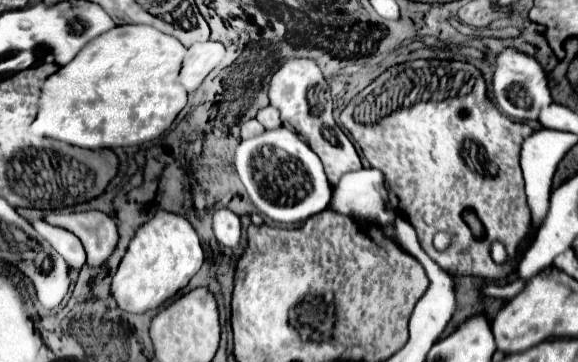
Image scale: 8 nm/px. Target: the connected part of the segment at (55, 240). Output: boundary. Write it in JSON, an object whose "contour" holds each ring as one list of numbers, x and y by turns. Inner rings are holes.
{"contour":[[32,221,30,225,68,261,72,269,80,269,86,263,86,253,82,249,82,243,72,233,68,233,66,229,48,225,46,221]]}

